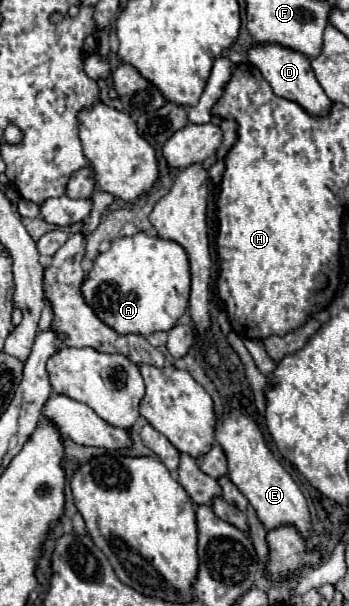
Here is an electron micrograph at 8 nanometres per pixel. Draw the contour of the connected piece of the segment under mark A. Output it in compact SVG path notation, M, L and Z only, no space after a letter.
M145 232L113 240L107 252L97 254L93 268L81 284L81 294L99 320L117 334L141 336L171 330L187 310L189 290L191 276L185 250L177 242L151 238Z

